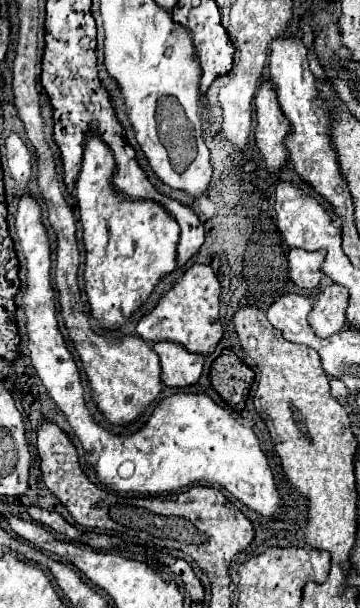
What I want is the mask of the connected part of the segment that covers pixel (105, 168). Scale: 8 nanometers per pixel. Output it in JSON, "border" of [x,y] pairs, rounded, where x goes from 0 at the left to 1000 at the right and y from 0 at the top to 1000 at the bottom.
{"border":[[[253,215],[236,232],[231,245],[231,268],[214,291],[214,337],[225,347],[225,370],[231,370],[231,400],[236,400],[236,482],[247,488],[253,515],[264,525],[275,525],[281,538],[331,538],[342,535],[364,515],[386,508],[386,502],[408,492],[408,485],[425,479],[431,465],[447,452],[486,442],[486,406],[497,396],[497,373],[469,350],[458,350],[453,337],[436,337],[436,331],[414,327],[364,327],[331,317],[314,308],[314,252],[303,252],[303,242],[292,232],[281,232],[281,222],[269,215]]]}

